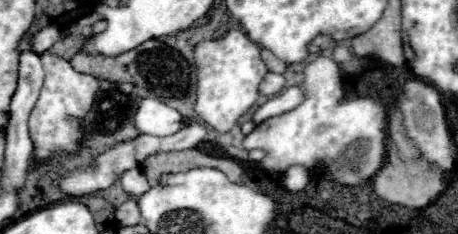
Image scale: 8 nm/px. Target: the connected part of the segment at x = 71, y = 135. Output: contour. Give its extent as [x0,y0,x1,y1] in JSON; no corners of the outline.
[28,50,98,160]

